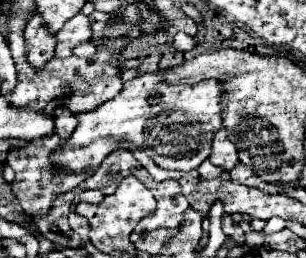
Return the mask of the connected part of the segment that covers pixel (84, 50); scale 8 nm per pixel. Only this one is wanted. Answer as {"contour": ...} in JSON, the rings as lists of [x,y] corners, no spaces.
{"contour":[[[87,41],[87,43],[81,43],[81,45],[77,45],[75,47],[75,55],[77,57],[83,57],[83,59],[87,59],[87,61],[93,61],[93,57],[95,57],[95,43],[93,41]]]}

